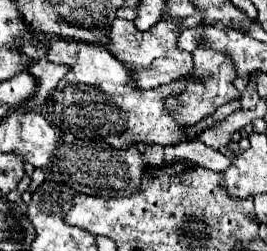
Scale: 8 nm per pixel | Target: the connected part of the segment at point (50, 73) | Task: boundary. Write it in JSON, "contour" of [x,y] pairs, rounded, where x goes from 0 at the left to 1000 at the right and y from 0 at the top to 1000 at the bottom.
{"contour":[[[146,235],[131,259],[109,259],[101,275],[109,291],[124,291],[124,307],[154,315],[154,386],[139,386],[139,402],[124,402],[124,418],[86,418],[94,434],[124,434],[131,418],[154,418],[213,347],[213,331],[243,307],[251,291],[251,259],[213,259],[184,235]]]}

